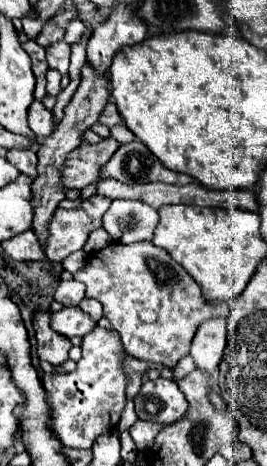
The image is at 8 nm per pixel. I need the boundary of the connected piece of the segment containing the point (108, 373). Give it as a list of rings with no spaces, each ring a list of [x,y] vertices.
[[[96,326],[82,338],[80,348],[82,358],[78,360],[74,372],[52,372],[42,376],[42,384],[48,390],[52,406],[52,430],[68,448],[92,448],[98,436],[108,434],[118,426],[126,404],[124,390],[130,384],[130,378],[124,370],[128,354],[122,348],[122,340],[116,330]]]

